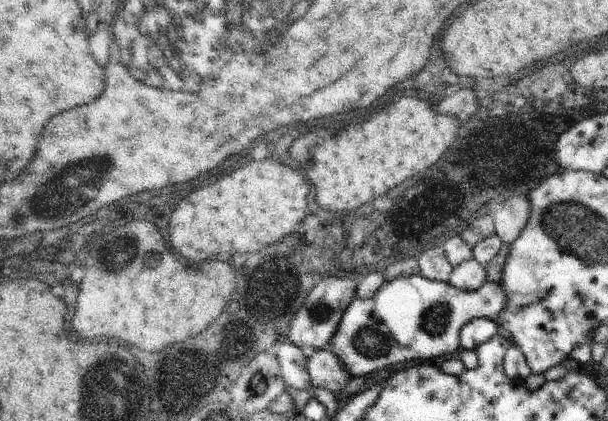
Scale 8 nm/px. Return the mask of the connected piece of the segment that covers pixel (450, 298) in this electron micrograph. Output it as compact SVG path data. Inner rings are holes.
M419 274L395 278L383 282L371 300L355 298L349 304L325 350L331 350L345 364L351 378L409 360L435 360L461 346L459 332L469 320L487 318L495 322L505 306L507 294L495 282L485 282L477 292L465 292L449 282L433 282Z

